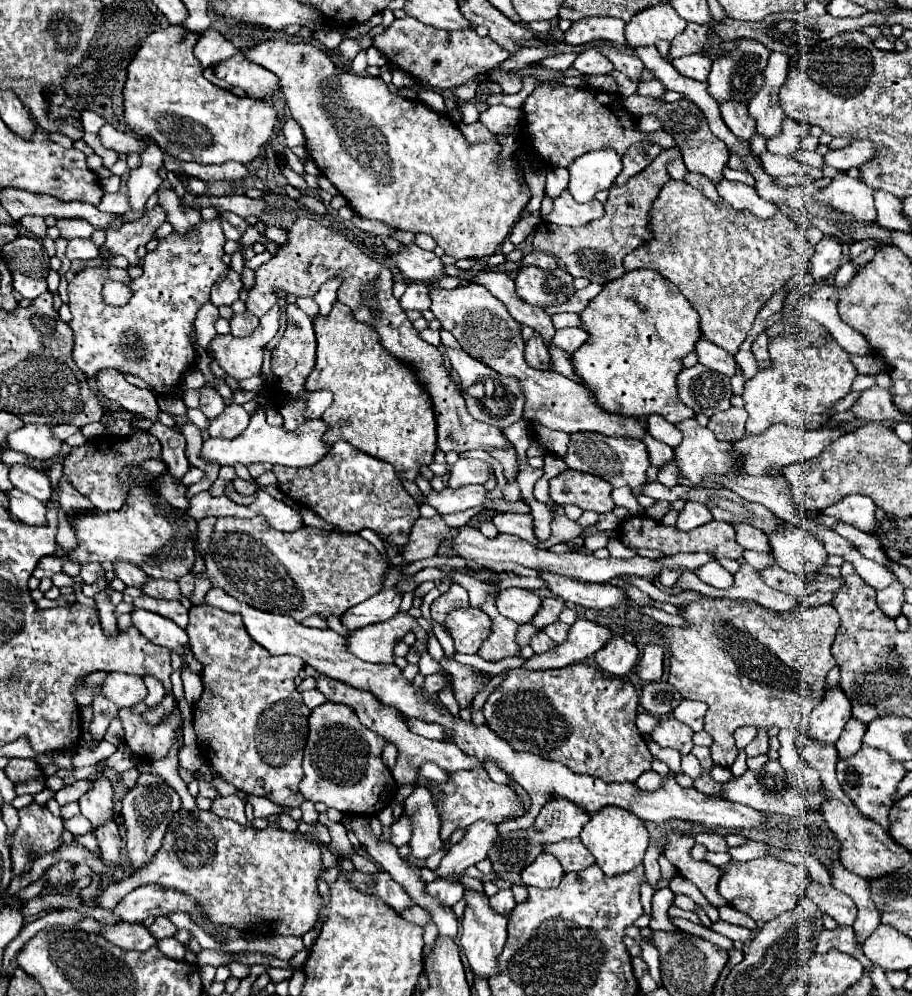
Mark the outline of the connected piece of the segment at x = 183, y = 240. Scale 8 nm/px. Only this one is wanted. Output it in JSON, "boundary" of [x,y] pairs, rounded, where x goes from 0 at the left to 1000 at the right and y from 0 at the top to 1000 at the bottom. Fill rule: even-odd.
{"boundary":[[[238,215],[234,221],[220,221],[216,227],[212,227],[205,235],[188,233],[183,239],[174,241],[174,247],[159,257],[157,263],[157,275],[152,279],[144,279],[139,269],[126,269],[126,267],[102,267],[93,269],[76,283],[76,307],[80,313],[80,321],[76,327],[82,335],[82,347],[80,347],[80,361],[84,369],[98,380],[106,380],[106,373],[115,369],[124,369],[133,376],[144,376],[155,380],[159,386],[163,386],[163,392],[170,398],[185,396],[190,390],[196,388],[201,376],[207,371],[207,367],[214,367],[214,349],[212,349],[212,325],[218,309],[229,303],[229,291],[242,277],[249,275],[251,267],[245,265],[245,245],[247,235],[242,229],[242,215]],[[115,281],[133,281],[144,289],[144,299],[137,307],[120,307],[113,301],[113,283]]]}

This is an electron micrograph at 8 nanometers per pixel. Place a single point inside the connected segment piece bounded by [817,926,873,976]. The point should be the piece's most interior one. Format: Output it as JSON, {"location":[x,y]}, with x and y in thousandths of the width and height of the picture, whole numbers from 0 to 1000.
{"location":[923,942]}

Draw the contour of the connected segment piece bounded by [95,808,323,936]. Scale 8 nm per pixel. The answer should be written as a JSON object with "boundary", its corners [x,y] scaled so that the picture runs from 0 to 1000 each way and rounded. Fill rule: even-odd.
{"boundary":[[[198,811],[196,819],[188,823],[183,837],[179,841],[177,853],[168,859],[168,863],[155,869],[146,880],[116,891],[104,903],[107,910],[115,913],[125,912],[141,896],[155,889],[174,888],[179,892],[196,894],[207,898],[236,928],[260,930],[262,934],[275,938],[313,938],[313,940],[334,940],[350,922],[352,900],[348,894],[348,880],[352,876],[352,853],[332,841],[323,841],[315,833],[306,833],[302,829],[291,833],[277,833],[273,829],[264,829],[258,823],[240,821],[234,815],[209,815]]]}

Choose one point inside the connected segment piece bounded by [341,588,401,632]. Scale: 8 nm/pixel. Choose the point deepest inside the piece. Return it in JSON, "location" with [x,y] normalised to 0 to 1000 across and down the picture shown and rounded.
{"location":[422,607]}

